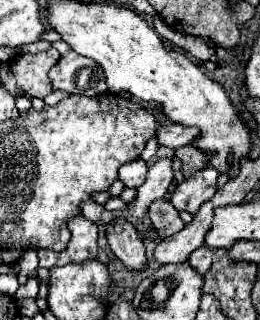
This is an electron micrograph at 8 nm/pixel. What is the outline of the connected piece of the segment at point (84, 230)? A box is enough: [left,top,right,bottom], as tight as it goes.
[38,217,98,269]

